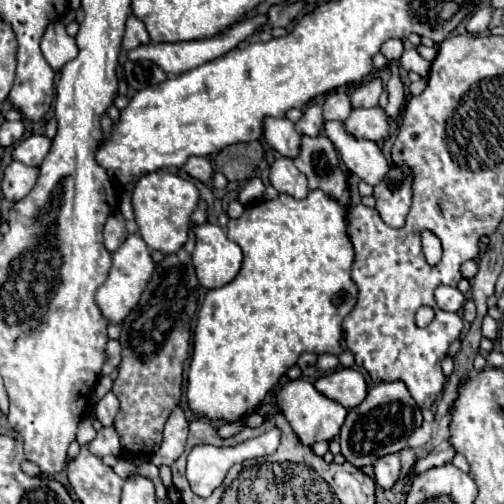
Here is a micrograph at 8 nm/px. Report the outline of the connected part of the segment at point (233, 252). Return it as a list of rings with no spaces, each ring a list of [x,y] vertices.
[[[202,224],[194,228],[196,248],[192,252],[192,262],[196,266],[196,276],[200,284],[208,290],[222,288],[232,282],[242,266],[242,250],[236,242],[230,242],[220,226]]]

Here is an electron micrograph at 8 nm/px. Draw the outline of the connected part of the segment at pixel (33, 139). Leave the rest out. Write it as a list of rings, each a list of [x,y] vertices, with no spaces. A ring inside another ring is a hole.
[[[34,134],[16,146],[12,156],[14,156],[14,160],[20,160],[28,166],[38,168],[42,164],[42,160],[46,158],[46,154],[50,152],[50,148],[52,148],[52,140],[48,140],[48,136]]]

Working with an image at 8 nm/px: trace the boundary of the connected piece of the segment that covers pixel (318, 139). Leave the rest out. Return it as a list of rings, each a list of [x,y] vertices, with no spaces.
[[[302,136],[300,152],[294,158],[296,168],[308,178],[308,188],[320,188],[328,196],[340,200],[346,190],[346,176],[340,170],[340,160],[328,136]]]

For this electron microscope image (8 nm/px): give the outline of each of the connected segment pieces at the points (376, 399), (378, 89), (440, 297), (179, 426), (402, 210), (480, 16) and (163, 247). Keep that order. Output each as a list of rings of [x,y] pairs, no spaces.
[[[402,380],[380,382],[368,392],[366,400],[360,406],[356,406],[356,408],[352,408],[348,412],[346,422],[344,422],[342,430],[340,430],[342,454],[356,468],[370,466],[380,456],[400,452],[406,446],[408,436],[420,424],[422,424],[422,412],[418,408],[416,400],[412,400],[406,384]]]
[[[376,78],[376,80],[370,80],[362,86],[356,88],[356,92],[352,94],[352,106],[354,108],[372,108],[372,106],[378,106],[378,98],[382,94],[382,82]]]
[[[440,286],[440,288],[436,288],[436,302],[446,312],[458,312],[464,306],[466,298],[454,286]]]
[[[178,404],[172,414],[166,420],[164,426],[164,440],[160,450],[152,456],[152,462],[156,466],[170,466],[182,452],[184,452],[184,444],[186,444],[186,436],[188,436],[188,420],[184,416],[182,406]]]
[[[390,166],[388,174],[374,186],[374,198],[382,220],[400,228],[412,206],[412,172],[406,166]]]
[[[482,8],[482,10],[478,10],[478,12],[472,16],[472,20],[468,20],[468,26],[466,26],[468,34],[484,34],[484,32],[488,30],[490,16],[492,16],[490,8]]]
[[[162,170],[140,176],[132,194],[132,206],[140,236],[148,244],[148,248],[158,250],[162,254],[178,252],[188,238],[188,224],[196,204],[198,204],[198,190],[190,180],[184,180],[176,174]]]

